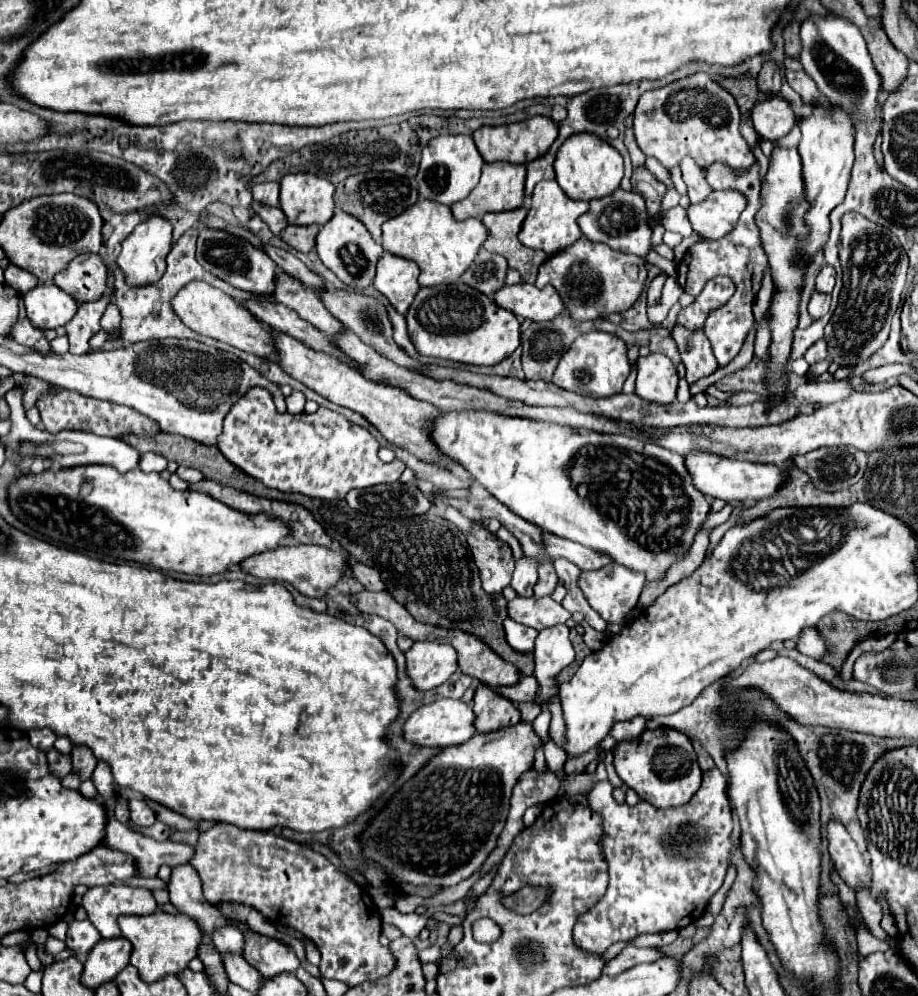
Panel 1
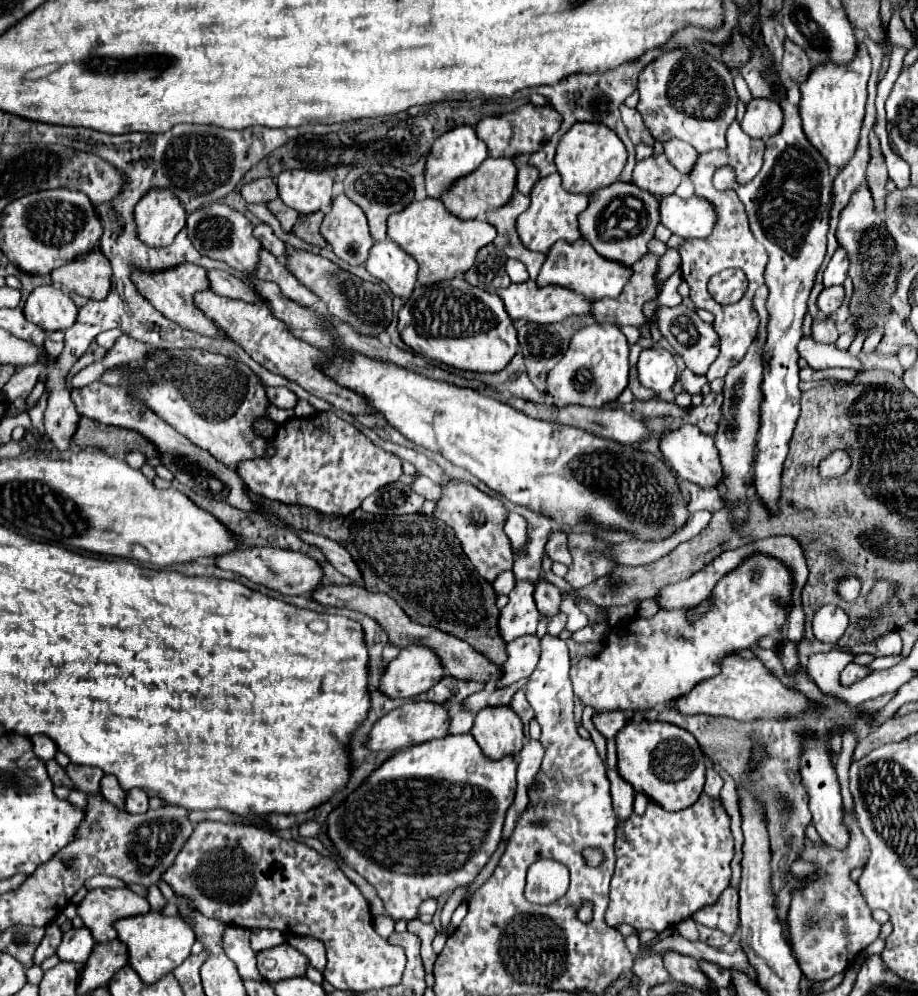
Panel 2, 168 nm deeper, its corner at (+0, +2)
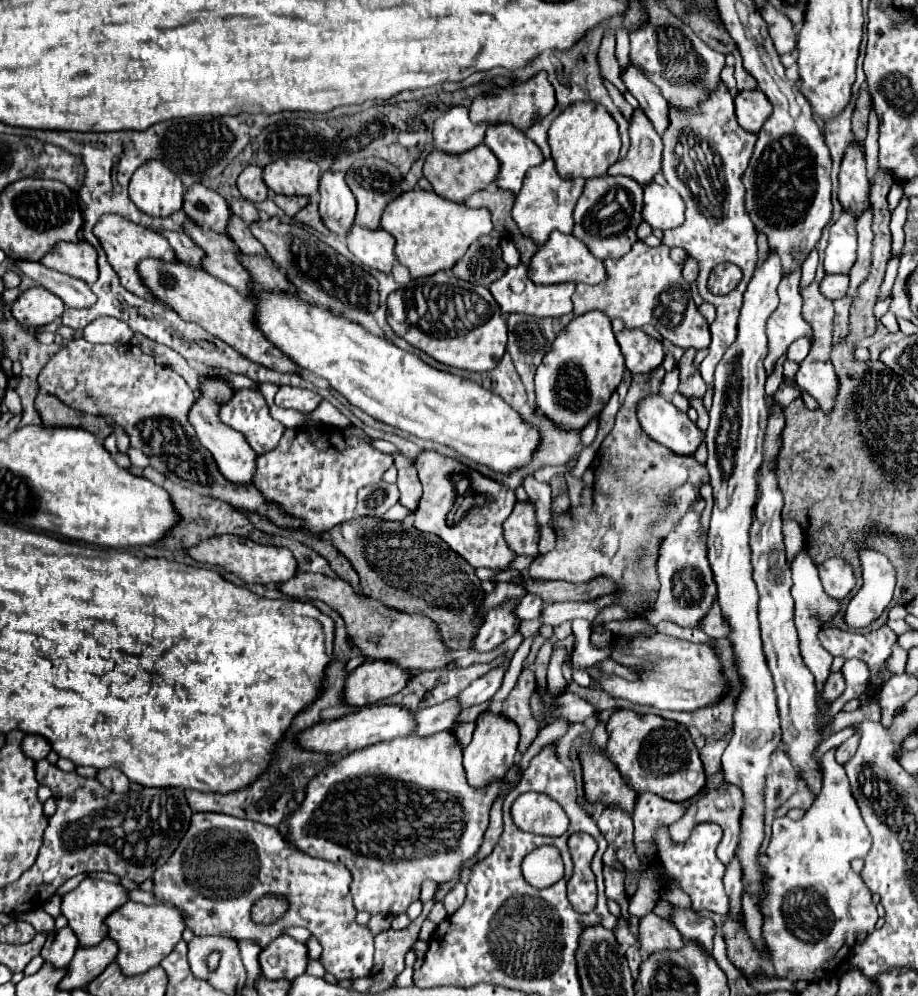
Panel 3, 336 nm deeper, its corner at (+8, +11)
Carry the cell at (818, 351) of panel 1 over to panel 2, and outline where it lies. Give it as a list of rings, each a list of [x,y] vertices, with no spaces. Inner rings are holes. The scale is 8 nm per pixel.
[[[830,317],[816,319],[812,323],[812,337],[814,337],[814,341],[820,341],[820,343],[834,343],[838,339],[838,331],[836,331],[834,321]]]

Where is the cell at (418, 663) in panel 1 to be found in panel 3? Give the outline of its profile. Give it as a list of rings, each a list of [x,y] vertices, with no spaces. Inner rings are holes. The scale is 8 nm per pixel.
[[[364,662],[346,680],[346,702],[366,706],[400,692],[410,680],[410,672],[394,662]]]

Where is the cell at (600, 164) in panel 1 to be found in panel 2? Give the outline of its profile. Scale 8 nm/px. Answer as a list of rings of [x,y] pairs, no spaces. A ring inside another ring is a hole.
[[[576,123],[562,135],[556,147],[556,167],[562,175],[562,187],[570,193],[590,195],[600,187],[612,185],[626,165],[626,147],[614,129],[602,123]]]

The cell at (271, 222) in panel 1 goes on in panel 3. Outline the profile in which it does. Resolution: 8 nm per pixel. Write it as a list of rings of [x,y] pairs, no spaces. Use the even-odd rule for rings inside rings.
[[[272,194],[272,200],[278,208],[282,208],[288,216],[294,216],[298,210],[302,210],[308,204],[308,198],[302,196],[282,196],[282,194]]]

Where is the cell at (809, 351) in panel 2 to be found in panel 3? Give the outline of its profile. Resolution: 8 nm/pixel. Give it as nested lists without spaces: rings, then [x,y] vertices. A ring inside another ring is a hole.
[[[800,270],[782,278],[778,286],[780,304],[768,318],[768,356],[764,360],[766,372],[774,370],[776,360],[786,352],[786,348],[798,338],[812,338],[810,326],[802,318],[802,296],[800,296]]]

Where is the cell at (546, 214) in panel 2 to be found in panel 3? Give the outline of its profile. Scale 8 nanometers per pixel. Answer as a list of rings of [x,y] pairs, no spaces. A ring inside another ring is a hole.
[[[544,160],[540,166],[534,166],[528,170],[528,174],[524,178],[524,186],[522,186],[520,194],[516,196],[516,202],[512,208],[512,218],[518,224],[518,228],[522,230],[522,234],[530,236],[540,246],[548,240],[552,230],[570,234],[574,228],[572,210],[576,206],[578,196],[582,194],[582,188],[584,188],[582,178],[564,180],[556,174],[554,160]]]

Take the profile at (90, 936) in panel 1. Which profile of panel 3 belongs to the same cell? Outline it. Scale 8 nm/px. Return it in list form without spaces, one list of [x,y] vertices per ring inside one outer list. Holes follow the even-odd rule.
[[[70,926],[62,928],[62,930],[56,930],[48,936],[40,956],[54,964],[56,968],[68,968],[70,960],[74,958],[74,952],[78,950],[78,938],[76,934],[70,930]]]

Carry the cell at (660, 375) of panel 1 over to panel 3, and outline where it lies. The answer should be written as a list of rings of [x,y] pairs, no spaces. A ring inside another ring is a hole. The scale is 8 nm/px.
[[[622,330],[616,338],[632,374],[648,374],[662,364],[664,348],[660,340],[650,338],[642,330]]]

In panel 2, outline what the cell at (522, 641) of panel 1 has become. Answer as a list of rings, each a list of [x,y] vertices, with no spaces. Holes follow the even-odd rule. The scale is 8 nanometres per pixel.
[[[526,635],[524,639],[514,639],[506,645],[508,659],[500,667],[502,677],[496,681],[496,687],[508,687],[520,679],[528,679],[540,659],[540,641],[536,635]]]

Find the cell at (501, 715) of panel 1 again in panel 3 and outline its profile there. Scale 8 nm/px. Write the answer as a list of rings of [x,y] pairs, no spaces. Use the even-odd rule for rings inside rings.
[[[486,710],[478,716],[472,742],[464,750],[464,768],[468,774],[468,782],[476,788],[486,786],[492,778],[504,778],[506,770],[512,766],[514,756],[518,752],[518,726],[510,722],[504,714],[494,714],[492,710]]]

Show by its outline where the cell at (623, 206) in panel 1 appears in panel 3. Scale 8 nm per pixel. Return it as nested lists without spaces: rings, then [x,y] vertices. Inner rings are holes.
[[[600,176],[584,184],[584,192],[574,208],[574,236],[580,238],[588,250],[600,258],[622,258],[630,252],[636,238],[636,228],[642,222],[642,186],[626,176]]]

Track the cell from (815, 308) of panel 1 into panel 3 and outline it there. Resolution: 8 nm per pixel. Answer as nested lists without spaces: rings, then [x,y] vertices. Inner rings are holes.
[[[834,274],[834,276],[824,276],[820,282],[820,294],[828,300],[838,300],[844,298],[848,292],[848,276],[846,274]]]

